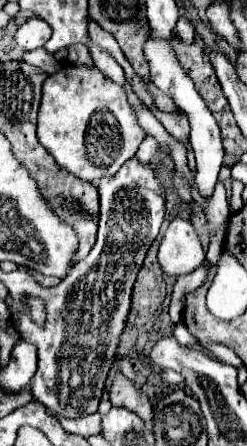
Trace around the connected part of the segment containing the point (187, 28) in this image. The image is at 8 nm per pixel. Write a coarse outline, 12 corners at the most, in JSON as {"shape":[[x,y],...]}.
{"shape":[[186,17],[179,18],[175,29],[185,43],[194,41],[194,27]]}

